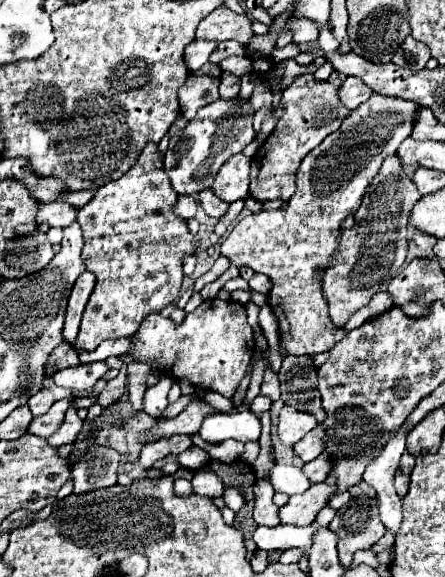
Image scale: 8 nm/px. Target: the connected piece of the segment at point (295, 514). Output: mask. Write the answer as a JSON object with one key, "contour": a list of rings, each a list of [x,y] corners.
{"contour":[[[317,483],[311,485],[301,495],[291,495],[289,501],[279,507],[279,519],[281,523],[295,525],[295,527],[307,527],[315,521],[317,513],[327,505],[327,499],[335,493],[333,485]]]}

